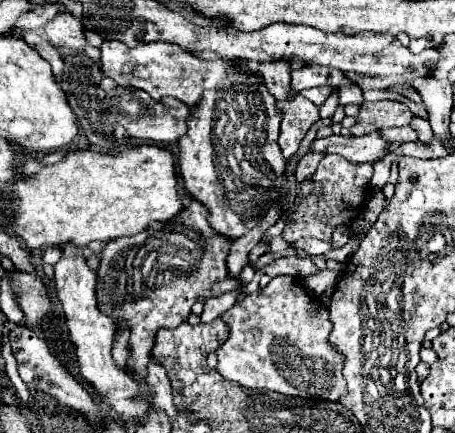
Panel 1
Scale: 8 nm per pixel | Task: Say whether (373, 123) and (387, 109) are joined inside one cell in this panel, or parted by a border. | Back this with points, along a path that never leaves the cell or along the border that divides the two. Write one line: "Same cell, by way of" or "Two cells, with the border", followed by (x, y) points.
Same cell, by way of (374, 109)

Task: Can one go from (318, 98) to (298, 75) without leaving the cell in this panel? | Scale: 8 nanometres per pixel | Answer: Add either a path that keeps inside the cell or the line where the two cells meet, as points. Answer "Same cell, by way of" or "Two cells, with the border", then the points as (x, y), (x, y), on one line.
Two cells, with the border (302, 93), (302, 91), (305, 91), (306, 89), (311, 89), (319, 86), (330, 86), (334, 88)

